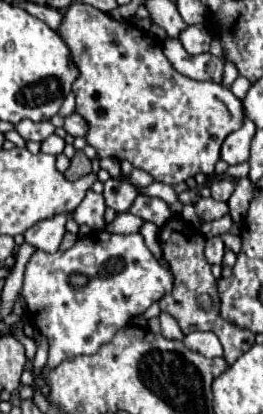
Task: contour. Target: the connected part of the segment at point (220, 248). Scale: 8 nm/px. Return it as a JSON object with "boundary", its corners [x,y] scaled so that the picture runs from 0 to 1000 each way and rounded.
{"boundary":[[[814,570],[814,575],[791,575],[783,580],[783,628],[798,638],[844,638],[844,623],[852,623],[852,585],[837,570]]]}

